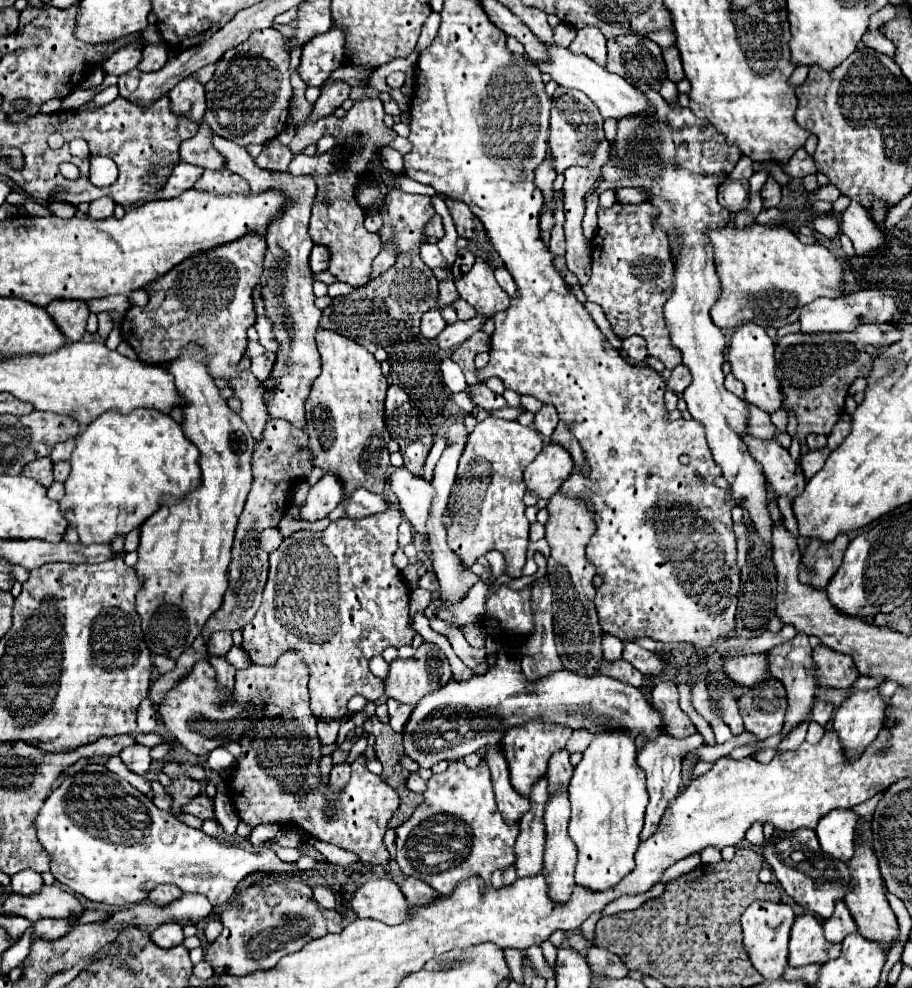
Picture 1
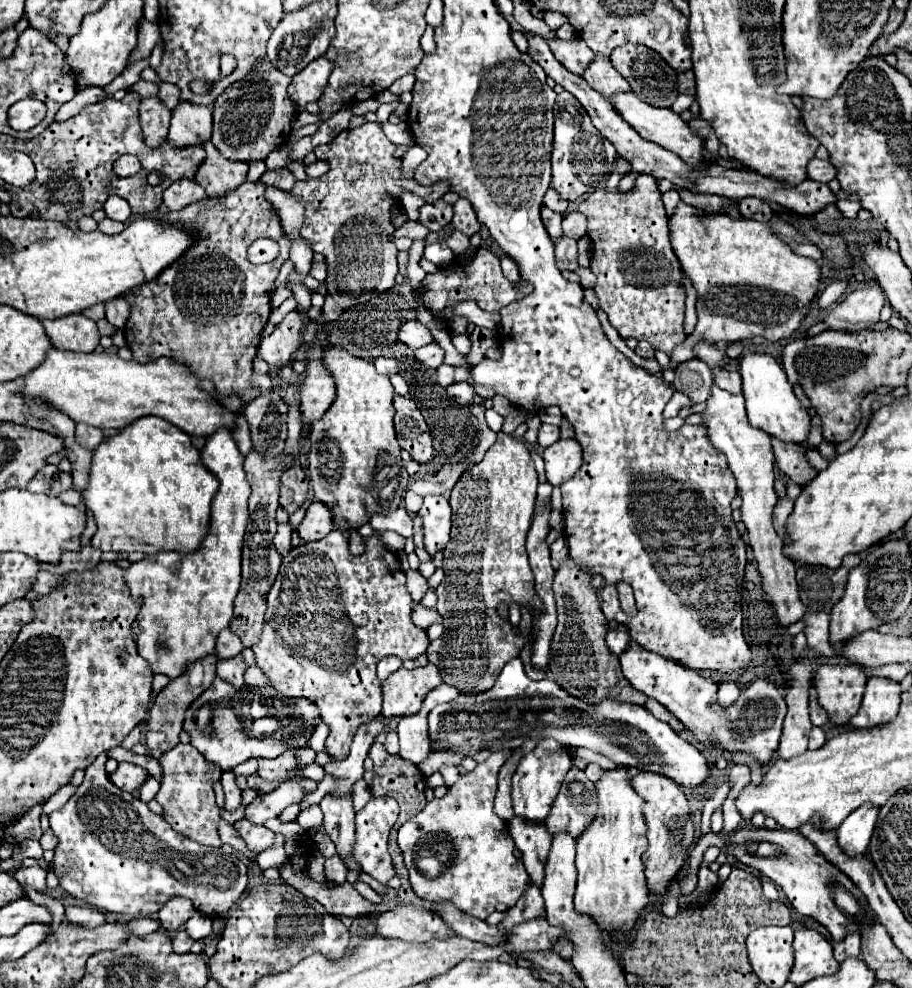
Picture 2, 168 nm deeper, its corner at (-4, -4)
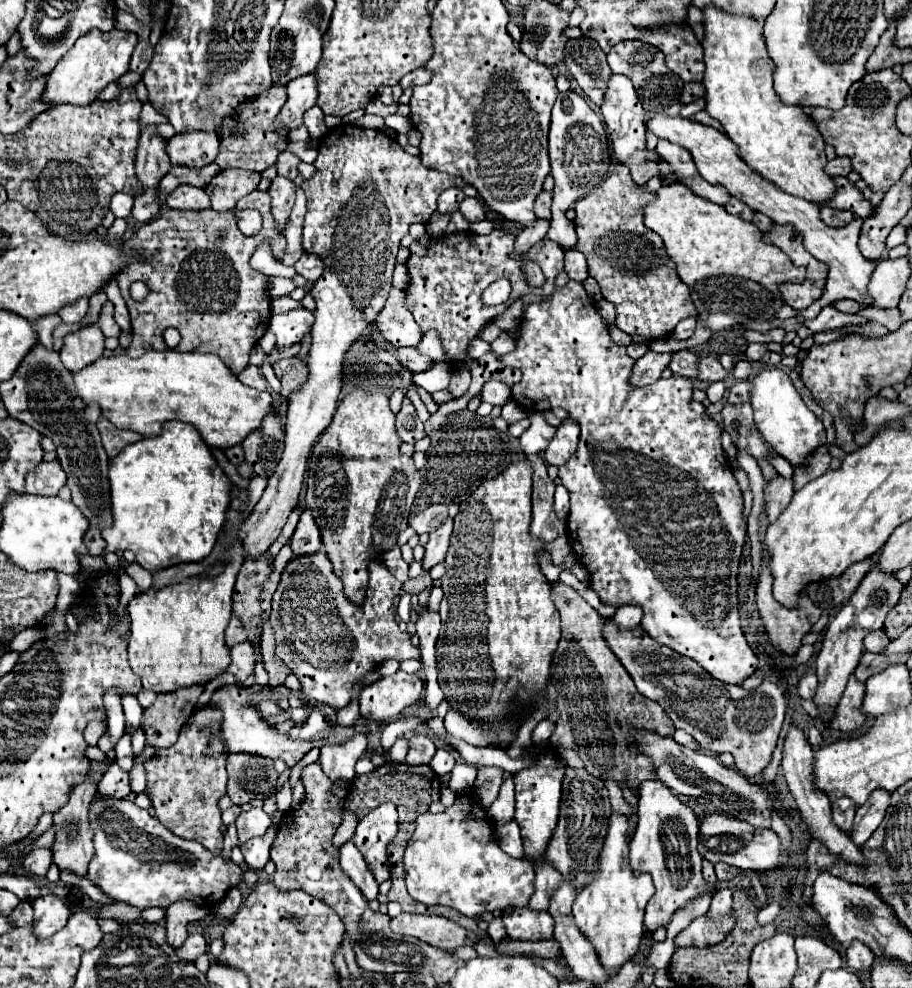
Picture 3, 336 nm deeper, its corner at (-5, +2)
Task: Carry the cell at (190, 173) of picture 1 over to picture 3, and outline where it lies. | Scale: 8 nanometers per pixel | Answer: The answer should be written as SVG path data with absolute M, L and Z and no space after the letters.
M182 185L166 197L166 205L178 211L202 211L210 207L210 199L204 189L194 189L192 185Z

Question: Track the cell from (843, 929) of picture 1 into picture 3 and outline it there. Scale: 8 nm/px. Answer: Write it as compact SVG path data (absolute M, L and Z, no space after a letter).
M854 941L846 951L846 963L852 971L870 969L874 963L874 953L860 941Z

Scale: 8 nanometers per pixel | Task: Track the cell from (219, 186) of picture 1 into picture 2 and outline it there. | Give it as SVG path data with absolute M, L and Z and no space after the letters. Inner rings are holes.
M245 181L243 185L239 185L223 197L205 197L181 211L169 211L165 215L165 221L181 223L193 229L197 227L201 239L185 255L181 255L181 259L167 267L157 279L125 293L125 299L131 303L131 315L123 327L123 333L127 347L133 351L133 359L137 363L149 363L159 357L169 357L173 361L189 365L193 375L197 375L199 379L213 381L217 393L239 395L243 401L243 409L259 395L259 389L253 385L251 363L257 353L261 331L267 325L271 313L269 289L279 273L279 267L289 257L289 241L285 239L285 235L281 235L277 215L269 211L269 203L265 203L263 193L263 183ZM261 237L277 241L279 255L269 263L255 265L247 259L247 249L255 239Z

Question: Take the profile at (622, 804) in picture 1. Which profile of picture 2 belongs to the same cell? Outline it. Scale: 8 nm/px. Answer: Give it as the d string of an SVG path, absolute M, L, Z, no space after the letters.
M615 767L603 771L601 779L593 783L597 791L597 813L587 829L577 837L577 893L575 893L575 907L581 913L591 915L599 927L607 931L629 931L637 917L641 915L643 907L647 905L647 879L645 867L641 863L641 855L647 847L647 823L643 815L645 799L633 789L629 779L629 767Z

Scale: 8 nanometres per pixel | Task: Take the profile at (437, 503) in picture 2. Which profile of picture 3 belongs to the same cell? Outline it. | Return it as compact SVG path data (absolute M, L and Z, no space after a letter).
M448 519L440 529L430 533L430 541L426 543L426 555L422 559L424 571L430 571L434 565L442 563L446 557L446 551L450 547L450 537L452 537L452 519Z

